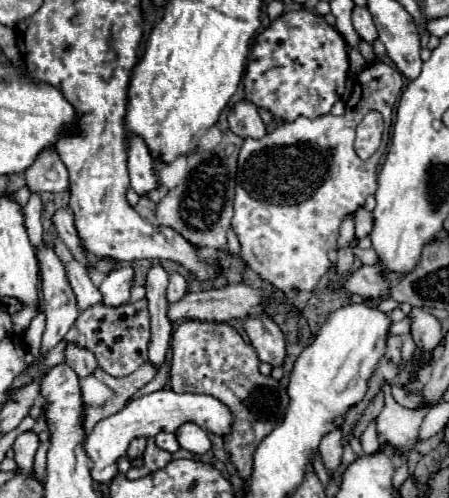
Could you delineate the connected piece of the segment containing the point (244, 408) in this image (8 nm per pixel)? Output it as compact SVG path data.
M185 320L173 332L171 348L173 360L169 374L173 392L209 394L231 408L235 424L231 434L223 440L231 462L235 464L241 480L245 480L253 466L253 452L257 444L281 422L281 416L285 414L285 404L289 404L285 388L281 382L259 372L257 352L227 322Z

